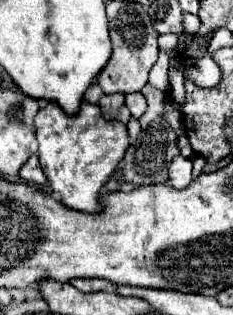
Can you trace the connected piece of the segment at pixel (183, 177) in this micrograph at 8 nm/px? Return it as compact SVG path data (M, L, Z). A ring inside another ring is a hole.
M181 154L173 158L171 166L169 166L169 186L181 190L187 188L191 184L193 176L191 176L191 160L183 158Z

